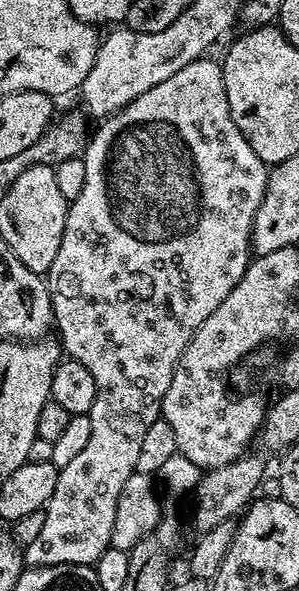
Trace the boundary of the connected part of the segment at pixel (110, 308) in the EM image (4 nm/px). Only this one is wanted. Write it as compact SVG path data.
M210 56L197 58L192 64L180 68L168 80L156 84L156 88L148 88L140 96L133 98L123 110L109 115L101 123L98 131L89 135L84 146L86 163L84 188L74 202L69 203L66 211L66 227L60 240L60 252L56 252L56 260L52 260L52 268L44 275L46 286L50 289L50 303L54 309L54 326L60 345L73 361L84 364L88 372L96 380L96 400L92 404L89 416L92 420L92 436L84 452L79 452L68 465L61 467L56 480L56 488L44 507L44 525L36 540L24 546L24 562L27 567L51 566L52 564L93 564L105 550L111 549L112 523L116 520L116 504L120 500L120 492L124 489L124 480L136 473L136 459L140 456L140 444L144 441L144 432L162 413L164 392L168 392L168 384L172 384L172 372L184 352L184 348L192 340L192 336L220 308L220 300L240 284L244 272L252 261L250 233L256 212L264 200L266 191L267 163L252 152L252 144L244 140L240 128L236 128L236 120L232 120L232 112L228 108L228 92L224 92L224 76L222 67Z

